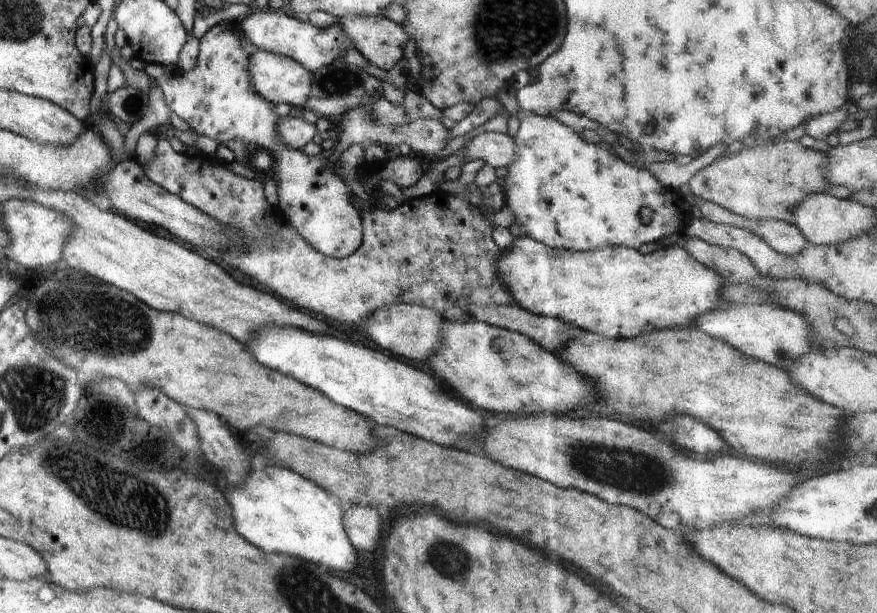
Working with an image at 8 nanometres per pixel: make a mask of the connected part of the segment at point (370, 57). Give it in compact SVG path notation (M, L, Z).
M356 15L343 17L340 24L350 37L353 48L363 54L368 64L390 70L404 58L403 50L409 34L401 24L388 17Z

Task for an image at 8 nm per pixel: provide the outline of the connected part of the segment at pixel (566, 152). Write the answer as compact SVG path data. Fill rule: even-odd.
M525 112L524 118L520 121L517 134L514 136L516 143L516 156L513 163L506 167L508 175L502 180L502 188L505 194L506 206L515 214L515 222L519 223L525 232L530 235L530 238L540 241L547 247L553 249L566 249L575 251L591 251L606 245L616 245L623 247L640 248L642 244L650 244L650 242L658 242L660 238L666 238L670 234L682 233L686 230L689 222L692 220L690 205L682 199L681 195L671 189L667 189L650 171L646 168L639 168L636 164L626 163L620 157L613 156L608 151L603 150L600 146L594 143L588 143L576 133L572 128L564 125L554 117L541 117L536 113ZM642 208L651 208L654 211L652 220L649 224L644 224L640 219L640 210Z

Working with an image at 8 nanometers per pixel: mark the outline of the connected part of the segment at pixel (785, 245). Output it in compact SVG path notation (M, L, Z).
M776 219L756 220L749 231L762 239L772 250L786 256L796 256L808 245L796 225Z

